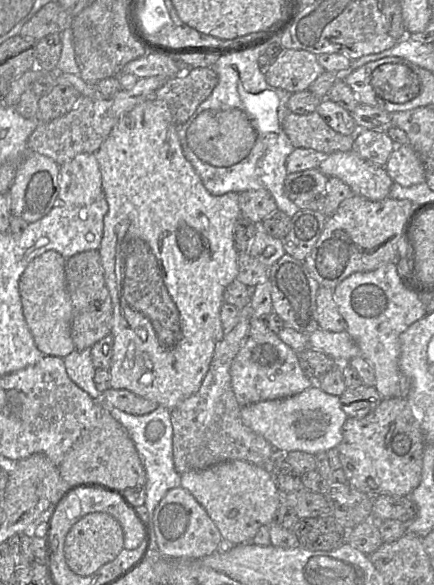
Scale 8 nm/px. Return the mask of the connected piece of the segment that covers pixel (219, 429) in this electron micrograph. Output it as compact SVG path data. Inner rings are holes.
M271 283L257 284L250 303L239 310L239 322L215 348L209 370L199 390L171 410L173 426L173 459L177 472L203 470L234 460L242 460L272 473L279 468L280 455L262 436L244 425L239 405L232 389L231 364L249 336L250 323L272 312Z

